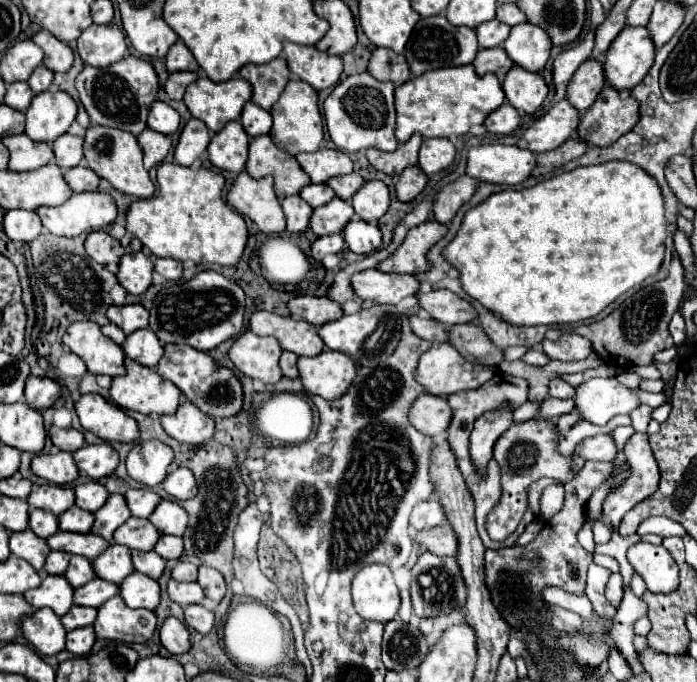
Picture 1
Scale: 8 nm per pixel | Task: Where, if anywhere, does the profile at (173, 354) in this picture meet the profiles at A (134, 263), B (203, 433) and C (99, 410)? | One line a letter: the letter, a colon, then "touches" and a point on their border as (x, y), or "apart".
A: apart
B: touches (198, 408)
C: apart

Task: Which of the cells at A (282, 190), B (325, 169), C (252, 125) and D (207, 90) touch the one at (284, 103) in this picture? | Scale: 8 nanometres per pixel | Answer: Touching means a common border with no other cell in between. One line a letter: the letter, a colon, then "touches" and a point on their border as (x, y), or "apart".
A: touches (280, 147)
B: touches (308, 152)
C: touches (272, 121)
D: apart

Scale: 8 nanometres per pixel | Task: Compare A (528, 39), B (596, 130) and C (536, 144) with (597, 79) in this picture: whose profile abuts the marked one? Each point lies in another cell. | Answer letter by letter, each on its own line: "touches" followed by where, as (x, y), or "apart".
A: apart
B: touches (595, 99)
C: touches (572, 105)

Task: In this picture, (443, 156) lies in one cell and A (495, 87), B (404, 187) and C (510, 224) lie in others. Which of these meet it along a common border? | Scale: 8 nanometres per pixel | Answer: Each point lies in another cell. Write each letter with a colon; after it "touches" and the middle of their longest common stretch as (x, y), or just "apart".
A: touches (439, 137)
B: touches (423, 171)
C: apart

